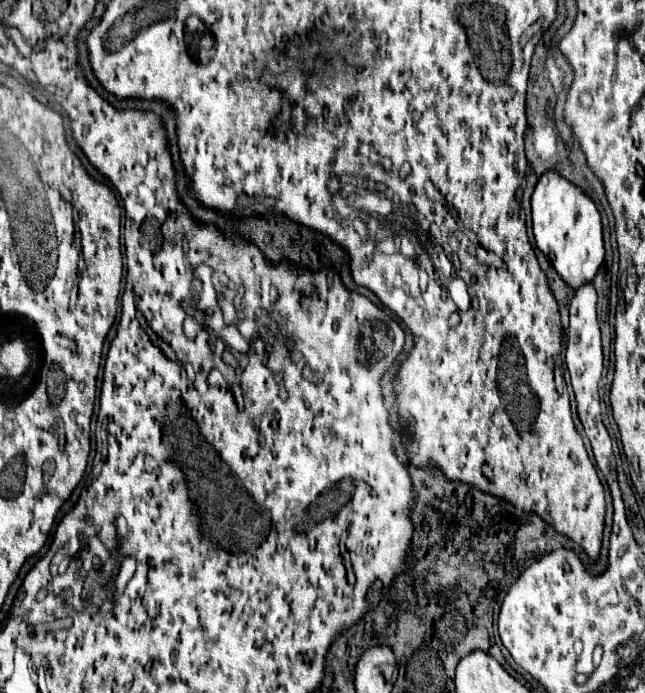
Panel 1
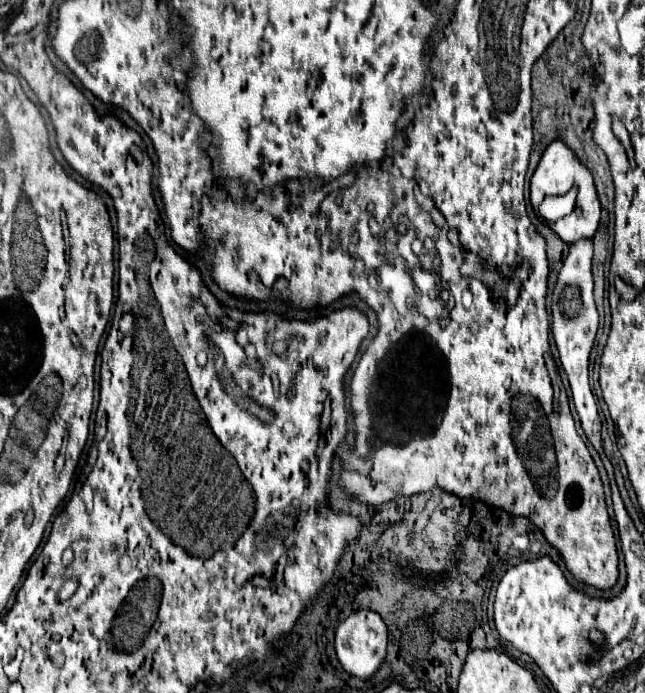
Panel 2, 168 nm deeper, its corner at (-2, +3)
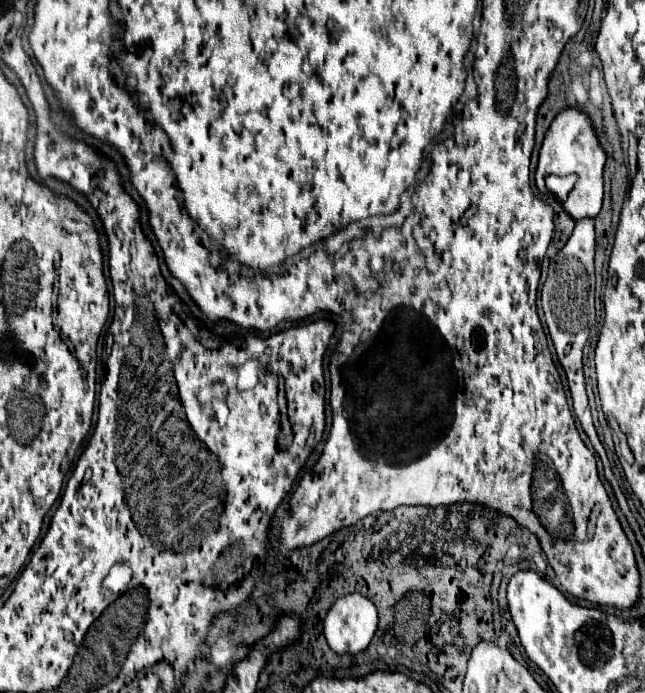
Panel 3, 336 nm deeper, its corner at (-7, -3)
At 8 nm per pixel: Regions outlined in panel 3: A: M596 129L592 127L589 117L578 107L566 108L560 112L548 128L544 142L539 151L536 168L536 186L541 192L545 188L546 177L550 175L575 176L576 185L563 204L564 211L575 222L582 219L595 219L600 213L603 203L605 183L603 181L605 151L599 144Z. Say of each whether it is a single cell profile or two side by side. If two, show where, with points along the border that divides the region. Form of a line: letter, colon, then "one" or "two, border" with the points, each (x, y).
A: one

